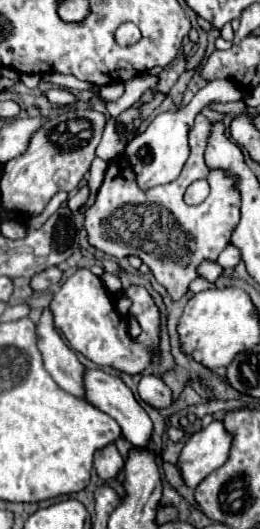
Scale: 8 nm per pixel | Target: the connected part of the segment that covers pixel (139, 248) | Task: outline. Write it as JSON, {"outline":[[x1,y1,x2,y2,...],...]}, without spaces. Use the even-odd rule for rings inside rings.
{"outline":[[199,113,189,133,189,159,171,185,141,191,127,161,123,157,111,161,103,185,97,191,95,205,87,211,85,229,89,243,97,251,113,257,137,255,151,269,153,277,167,289,173,301,183,299,189,291,189,283,199,279,197,267,203,261,217,261,219,253,231,243,231,235,239,223,239,193,233,189,233,181,219,171,207,171,203,165,209,129,211,121],[199,173,207,173,201,177,209,179,211,193,203,203,187,205,183,193,195,179,199,179]]}

